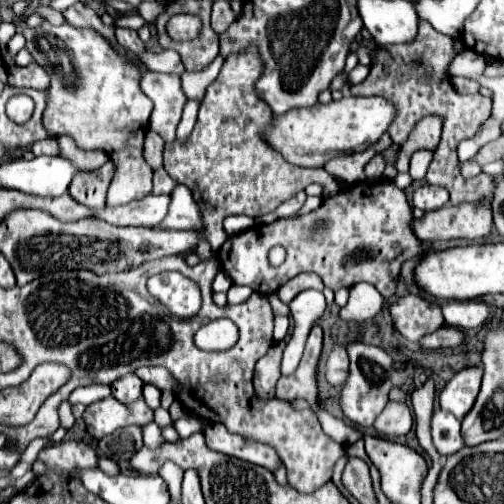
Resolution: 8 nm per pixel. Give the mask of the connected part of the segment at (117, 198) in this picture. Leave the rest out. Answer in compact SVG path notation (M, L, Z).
M43 23L41 27L25 29L23 35L33 61L45 67L51 77L51 85L45 91L49 95L43 111L45 129L53 137L69 135L85 151L101 149L111 157L115 175L107 193L109 207L149 195L153 171L143 159L143 139L149 129L153 101L139 89L141 69L115 53L107 39L93 29L77 29L67 23L59 27Z

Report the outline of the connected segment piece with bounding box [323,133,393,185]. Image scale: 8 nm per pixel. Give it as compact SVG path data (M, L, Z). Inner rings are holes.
M385 133L373 147L367 147L365 151L361 153L351 153L351 155L337 155L333 159L329 159L329 165L325 165L323 169L327 173L331 173L333 177L339 177L343 179L345 183L349 185L355 185L355 183L361 183L365 181L365 175L363 175L363 167L373 159L373 155L377 155L379 151L383 151L385 147L389 147L393 141L391 137Z

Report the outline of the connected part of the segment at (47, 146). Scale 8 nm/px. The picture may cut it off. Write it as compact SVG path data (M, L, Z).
M45 139L45 141L37 141L31 151L35 155L55 155L57 153L57 139Z

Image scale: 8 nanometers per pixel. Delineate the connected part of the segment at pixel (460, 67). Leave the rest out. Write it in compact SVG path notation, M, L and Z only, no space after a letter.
M463 49L453 57L453 63L449 63L449 77L471 77L477 81L483 81L483 69L485 69L485 57L477 55L475 51Z

